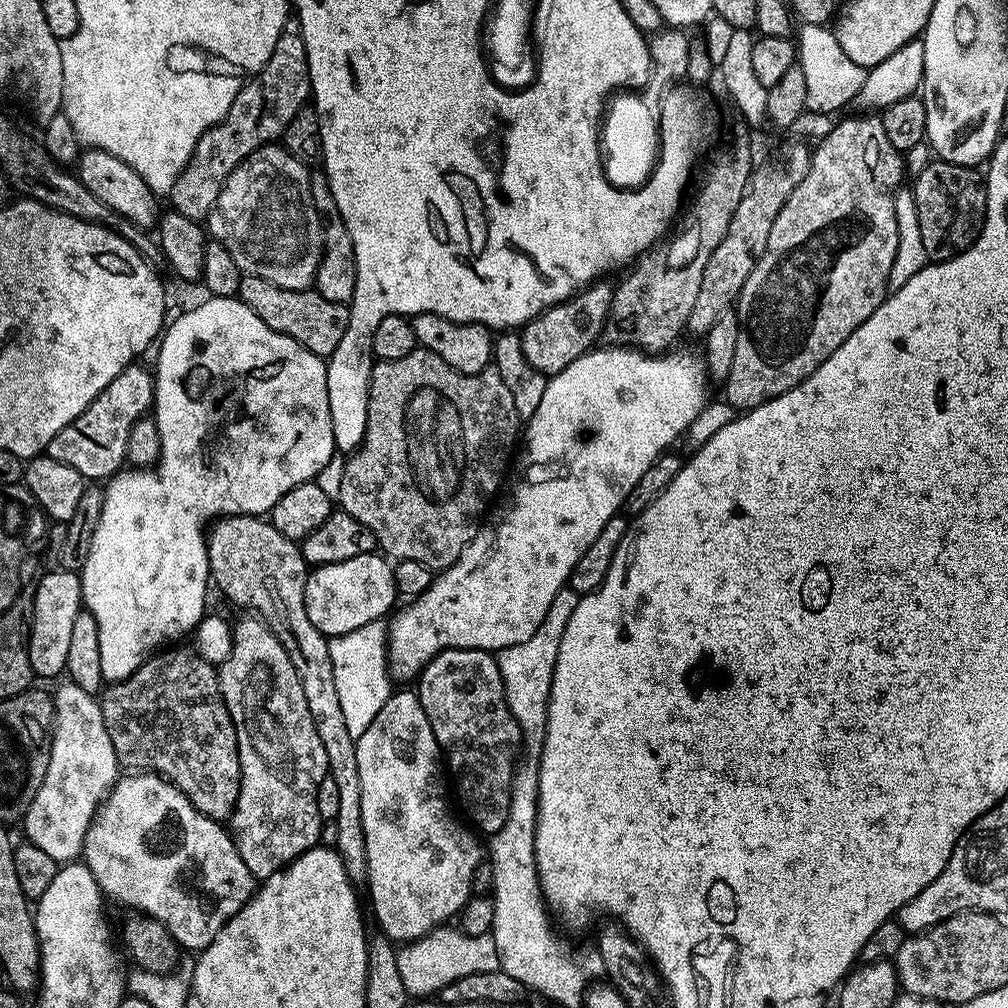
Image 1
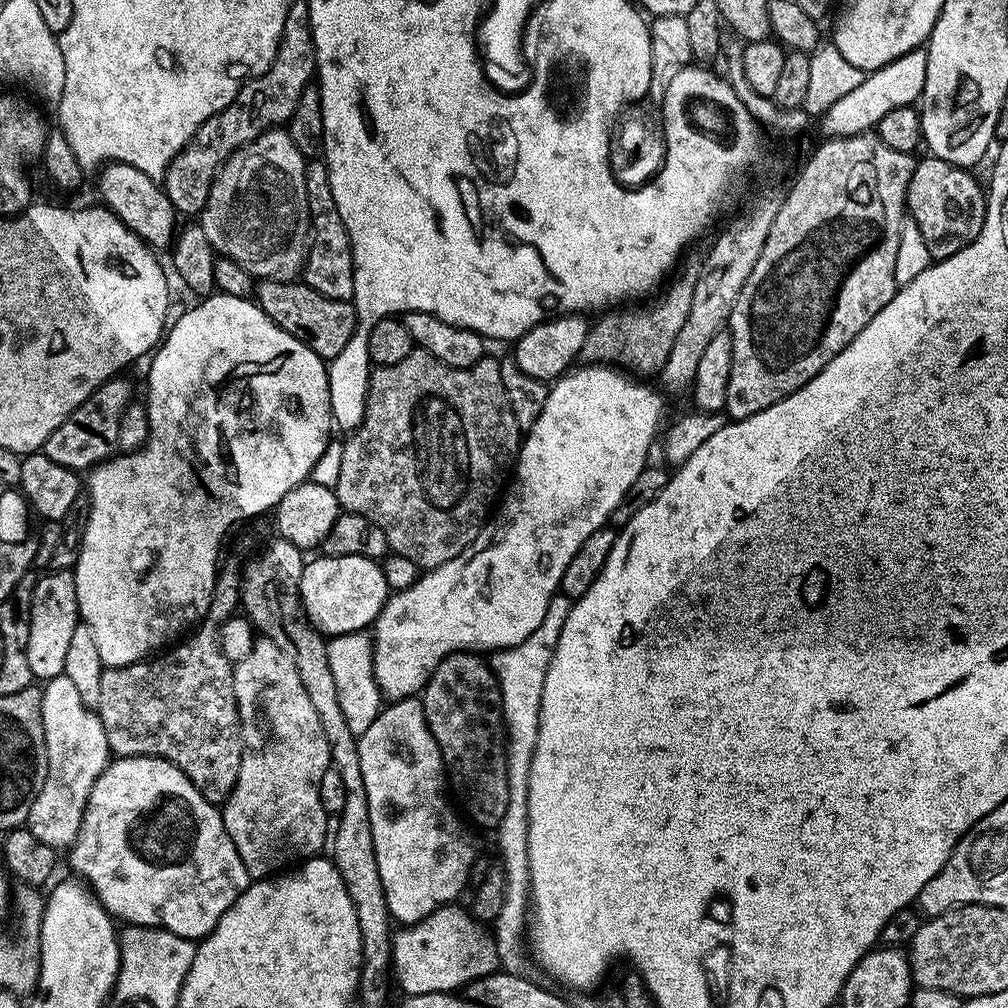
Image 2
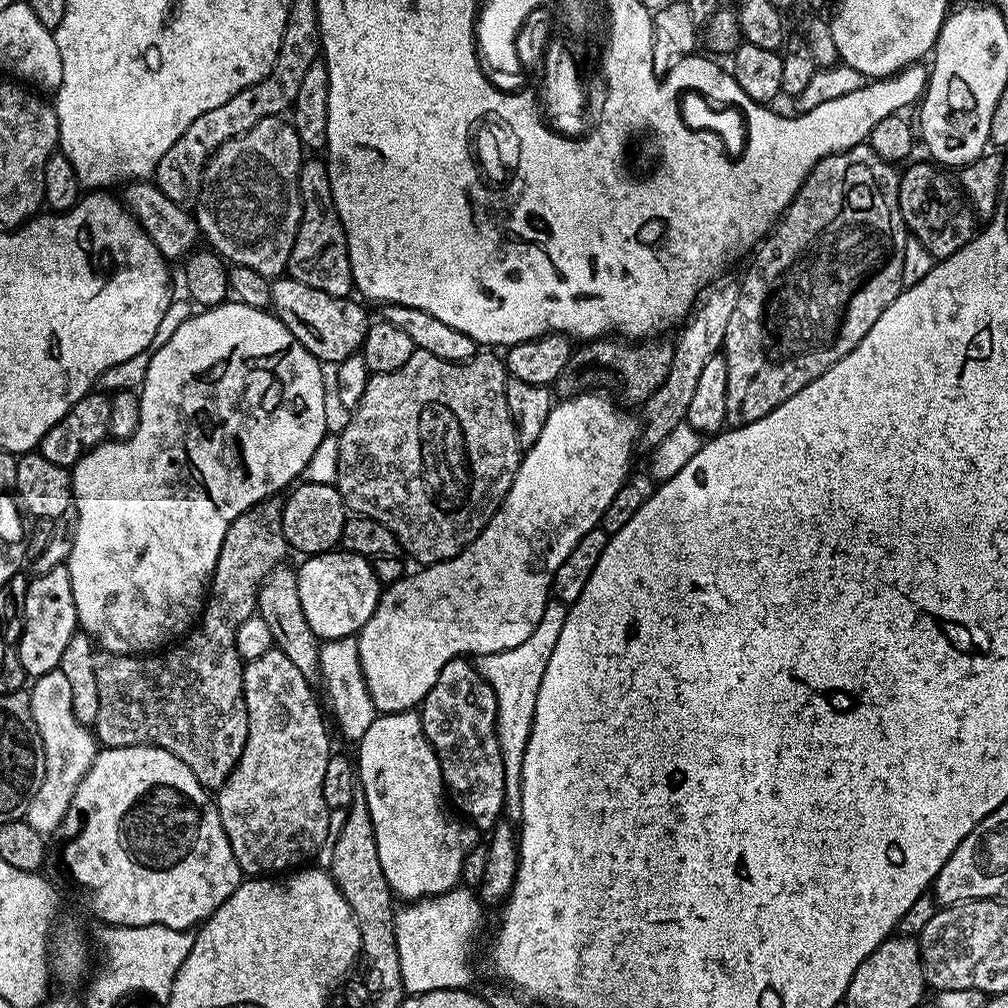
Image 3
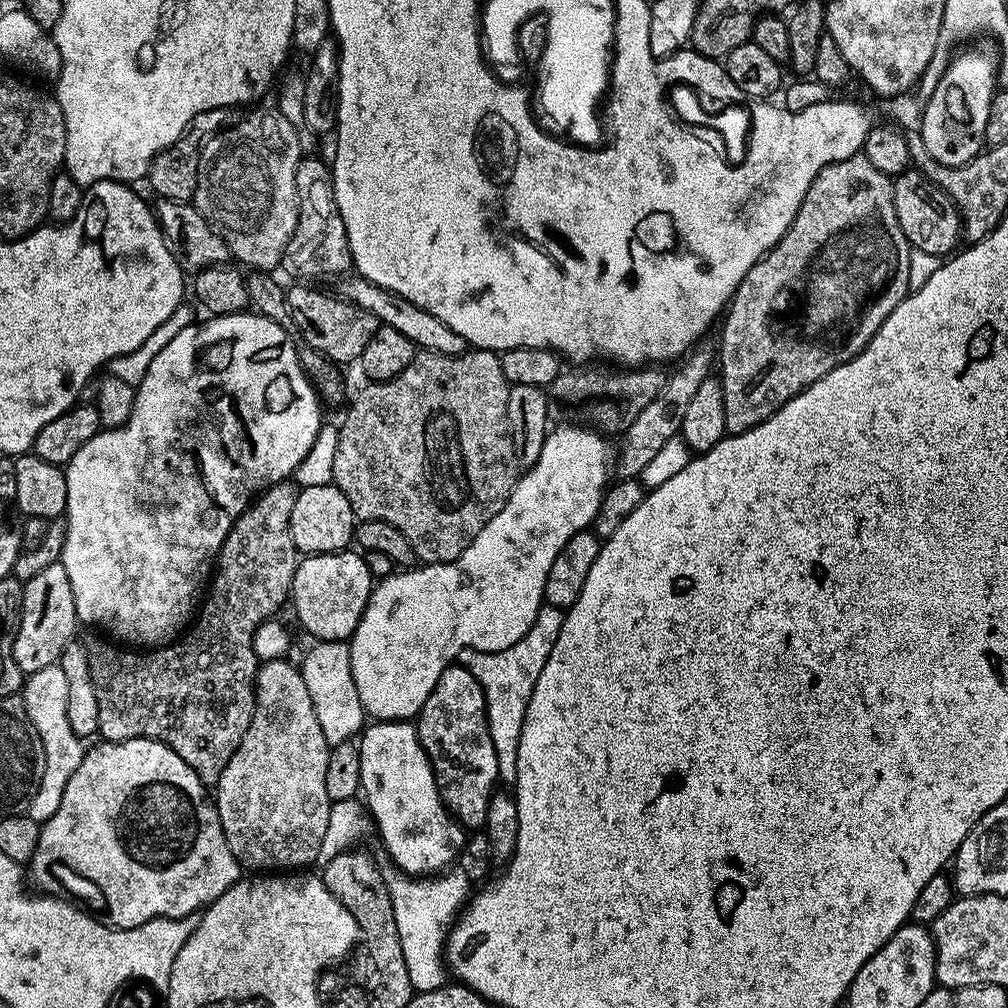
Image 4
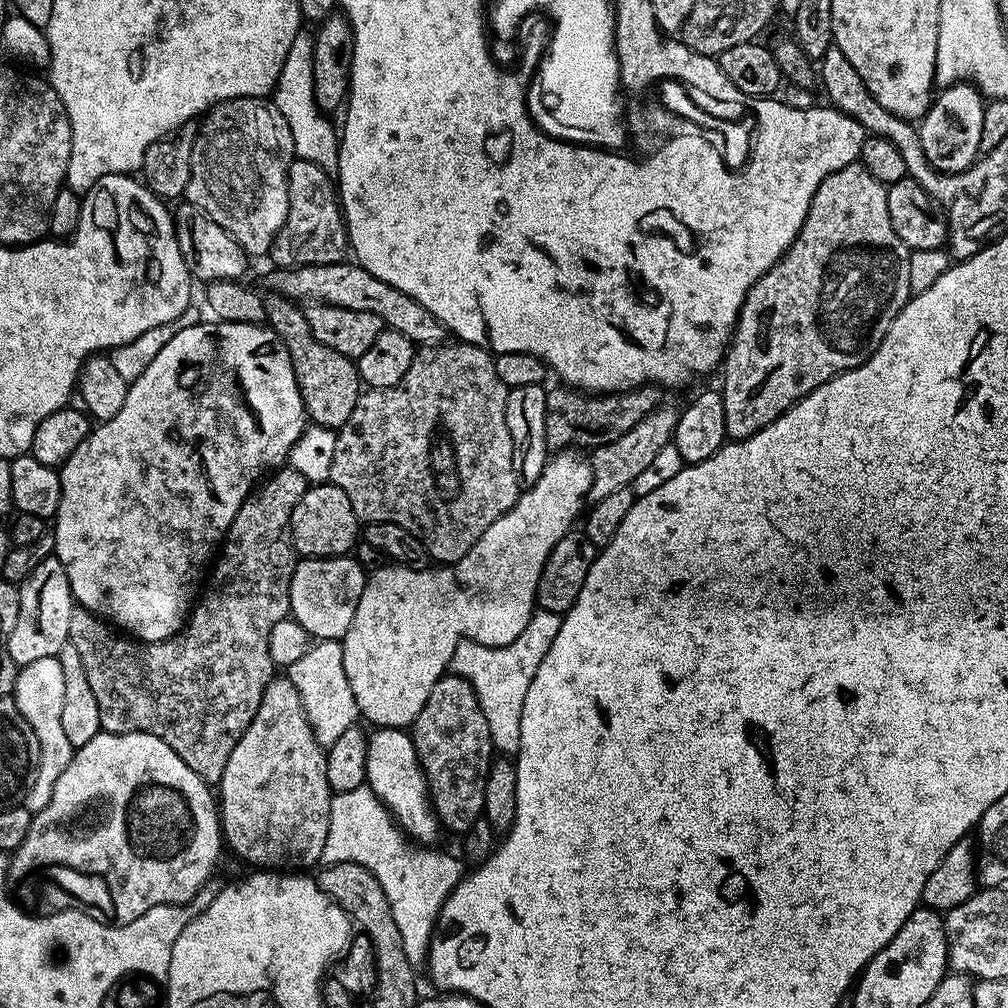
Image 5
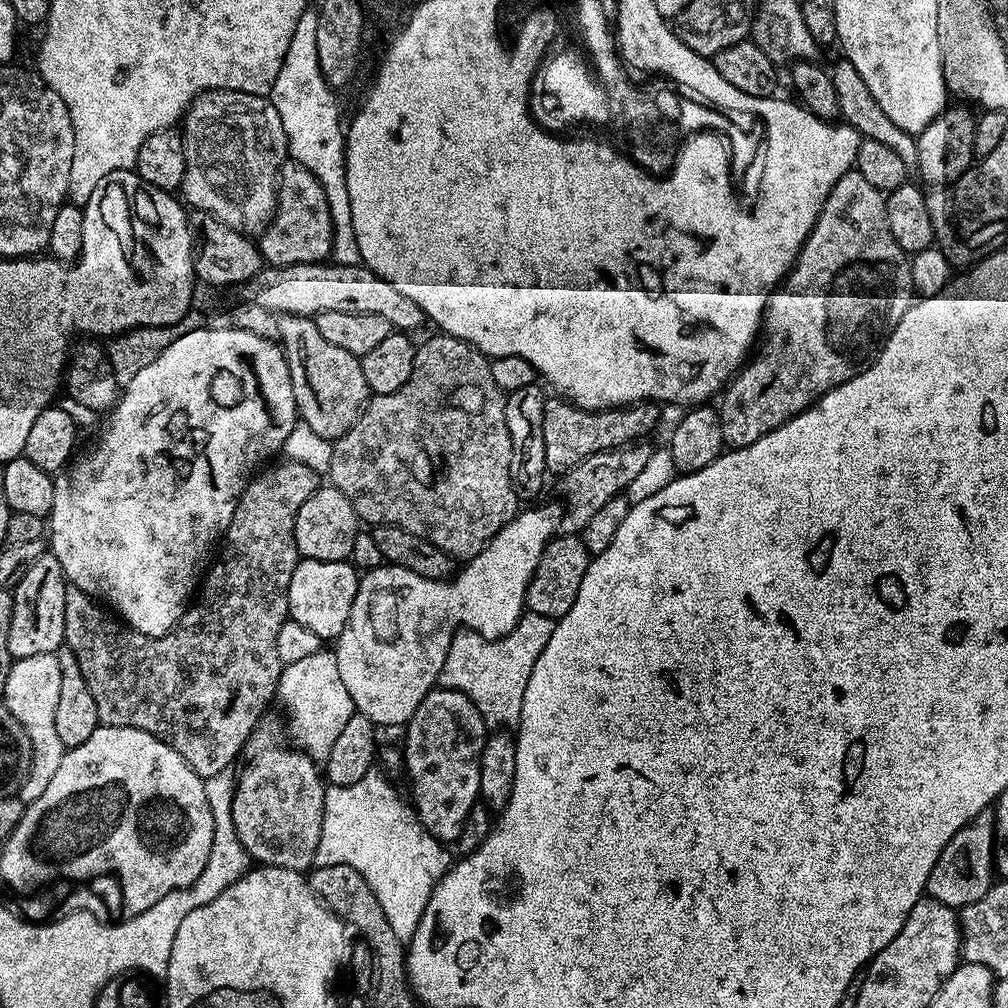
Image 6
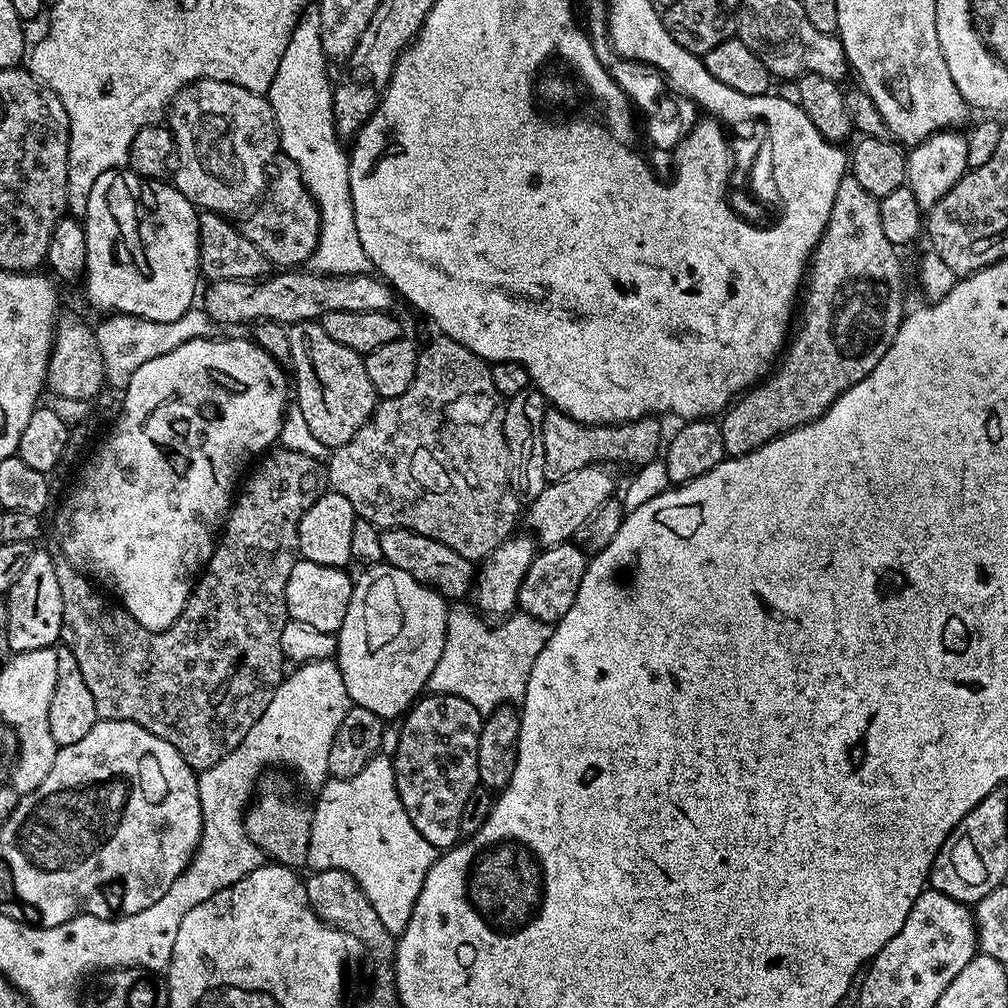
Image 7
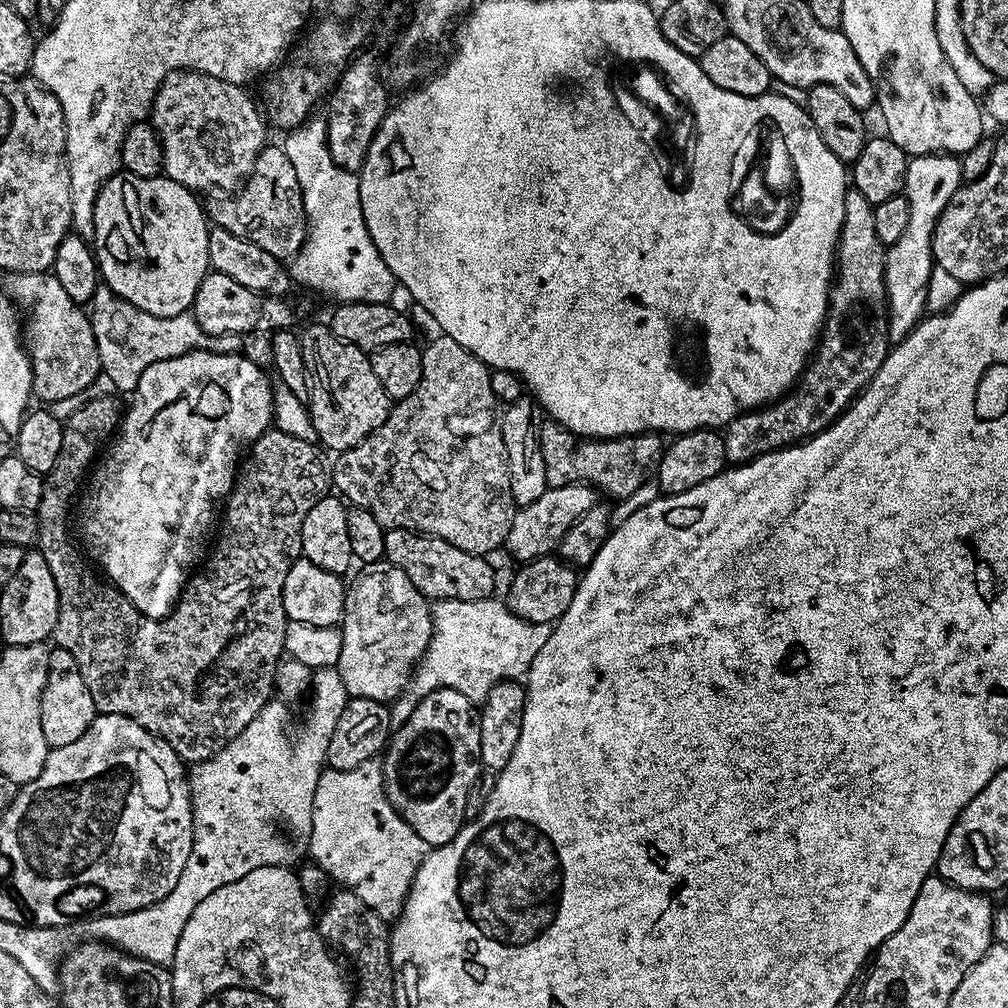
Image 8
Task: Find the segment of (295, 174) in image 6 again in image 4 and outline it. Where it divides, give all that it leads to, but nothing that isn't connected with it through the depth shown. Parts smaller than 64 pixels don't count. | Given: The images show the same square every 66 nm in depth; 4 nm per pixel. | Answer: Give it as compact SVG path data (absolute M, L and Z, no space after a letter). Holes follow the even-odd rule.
M305 155L296 171L298 186L298 224L280 260L280 268L300 282L320 282L331 276L343 278L353 271L352 255L346 238L346 226L334 198L332 170L316 156Z

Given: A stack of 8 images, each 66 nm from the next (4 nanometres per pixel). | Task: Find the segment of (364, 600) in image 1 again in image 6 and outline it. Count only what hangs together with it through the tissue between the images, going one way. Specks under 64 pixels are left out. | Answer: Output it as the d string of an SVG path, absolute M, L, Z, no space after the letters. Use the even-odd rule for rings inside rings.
M301 559L290 578L288 615L306 626L306 630L314 630L314 634L318 634L321 641L335 641L350 618L350 606L354 606L354 598L359 588L360 576L348 560L322 562Z

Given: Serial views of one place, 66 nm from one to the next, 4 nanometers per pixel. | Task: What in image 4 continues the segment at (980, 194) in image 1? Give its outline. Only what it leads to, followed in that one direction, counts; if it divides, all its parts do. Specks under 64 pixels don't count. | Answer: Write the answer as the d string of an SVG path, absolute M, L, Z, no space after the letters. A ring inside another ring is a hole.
M909 170L893 179L892 193L898 226L902 226L902 234L912 248L926 250L926 254L941 258L957 251L956 243L962 240L960 212L946 190L939 188L932 180L927 180L923 172Z

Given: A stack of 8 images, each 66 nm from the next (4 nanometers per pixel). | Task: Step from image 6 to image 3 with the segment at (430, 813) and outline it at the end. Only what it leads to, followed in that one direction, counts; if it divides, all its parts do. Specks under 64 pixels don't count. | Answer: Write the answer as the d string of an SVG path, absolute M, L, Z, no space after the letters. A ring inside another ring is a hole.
M468 658L446 662L418 711L422 730L438 758L445 789L456 795L459 811L480 830L501 823L506 782L496 733L496 699L475 663Z

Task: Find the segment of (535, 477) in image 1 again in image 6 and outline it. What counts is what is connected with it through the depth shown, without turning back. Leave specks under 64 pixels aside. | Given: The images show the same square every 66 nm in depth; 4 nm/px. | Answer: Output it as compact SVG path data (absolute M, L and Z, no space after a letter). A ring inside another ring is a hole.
M539 504L525 507L528 508L525 512L524 509L517 511L515 518L498 530L492 541L475 558L467 561L461 567L464 569L461 572L459 569L454 578L422 578L422 574L414 574L414 570L387 562L360 576L360 588L356 592L354 606L350 606L350 618L334 641L338 674L342 674L342 682L346 682L346 690L350 690L350 698L359 715L368 716L377 726L407 725L414 710L422 706L422 698L426 698L426 694L437 687L442 662L446 662L450 642L461 626L487 640L496 640L514 630L526 611L524 599L528 593L528 583L534 578L542 550L558 532L556 523L560 520L559 506Z

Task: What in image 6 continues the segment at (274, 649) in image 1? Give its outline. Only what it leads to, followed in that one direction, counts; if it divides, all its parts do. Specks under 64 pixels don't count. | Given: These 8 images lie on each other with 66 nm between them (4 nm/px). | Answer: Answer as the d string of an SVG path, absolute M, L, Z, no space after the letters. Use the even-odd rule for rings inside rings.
M271 718L256 725L252 737L242 753L248 759L235 781L232 790L232 817L238 842L242 842L249 857L257 865L269 868L285 868L295 872L307 873L314 865L314 854L318 850L318 838L322 838L322 814L324 813L324 794L326 780L318 769L317 761L311 760L305 752L295 746L284 745L282 724Z

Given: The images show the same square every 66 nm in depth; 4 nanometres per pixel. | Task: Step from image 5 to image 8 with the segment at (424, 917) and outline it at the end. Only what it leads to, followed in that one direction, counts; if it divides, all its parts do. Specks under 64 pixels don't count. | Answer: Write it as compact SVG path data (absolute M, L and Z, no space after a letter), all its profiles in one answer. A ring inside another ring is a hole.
M379 759L362 762L362 766L354 766L354 770L325 767L318 778L318 790L314 790L314 818L307 855L311 863L324 871L329 881L358 894L378 918L392 922L403 910L414 874L429 851L429 844L422 842L422 838L418 838L418 834L414 834L414 830L410 830L408 823L396 813L394 806L390 806L390 798L386 798L384 789L384 766Z

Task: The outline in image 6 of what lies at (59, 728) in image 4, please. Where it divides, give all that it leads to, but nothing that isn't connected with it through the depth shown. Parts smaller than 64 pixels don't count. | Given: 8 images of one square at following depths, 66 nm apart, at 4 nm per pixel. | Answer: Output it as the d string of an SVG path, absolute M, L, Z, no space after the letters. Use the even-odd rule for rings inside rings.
M34 654L13 663L2 690L2 703L8 707L10 714L14 714L14 718L18 718L18 722L22 722L32 743L32 765L18 793L25 805L32 804L34 798L45 792L46 785L50 778L54 778L66 751L62 738L58 738L58 730L54 730L54 710L58 710L58 689L61 683L62 670L58 670L56 655Z

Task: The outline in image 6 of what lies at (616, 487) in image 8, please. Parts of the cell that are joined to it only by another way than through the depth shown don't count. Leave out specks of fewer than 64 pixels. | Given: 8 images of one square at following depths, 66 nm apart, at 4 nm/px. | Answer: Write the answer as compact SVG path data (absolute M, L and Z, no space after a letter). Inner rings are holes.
M559 394L549 395L544 401L542 414L545 469L549 473L563 474L594 454L643 441L655 430L656 423L660 420L660 411L662 408L659 403L641 402L630 404L627 408L603 408L600 412L591 412L585 408L577 408L571 400Z

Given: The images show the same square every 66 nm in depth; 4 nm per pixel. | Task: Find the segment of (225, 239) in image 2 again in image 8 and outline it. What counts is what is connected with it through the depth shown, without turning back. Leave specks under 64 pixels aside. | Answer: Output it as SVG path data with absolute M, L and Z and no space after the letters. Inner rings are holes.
M187 70L170 73L154 98L150 113L152 129L160 135L164 151L163 175L197 194L212 191L216 194L235 193L256 169L258 154L269 139L265 113L257 101L255 104L248 97L248 91L247 87L210 74Z

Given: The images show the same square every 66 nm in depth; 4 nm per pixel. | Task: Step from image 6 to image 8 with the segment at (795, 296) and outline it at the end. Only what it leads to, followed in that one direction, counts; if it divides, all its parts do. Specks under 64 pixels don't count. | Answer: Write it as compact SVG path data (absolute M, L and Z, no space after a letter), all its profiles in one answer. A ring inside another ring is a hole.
M855 190L844 193L844 225L840 231L840 243L836 245L836 265L832 291L828 293L828 314L824 318L824 327L812 353L808 367L800 373L798 383L792 391L779 400L741 416L725 424L722 429L728 464L739 466L749 464L768 452L777 452L779 448L791 448L827 430L848 405L864 391L872 381L874 374L882 366L890 351L888 338L888 291L884 285L884 258L886 245L874 234L873 205Z

